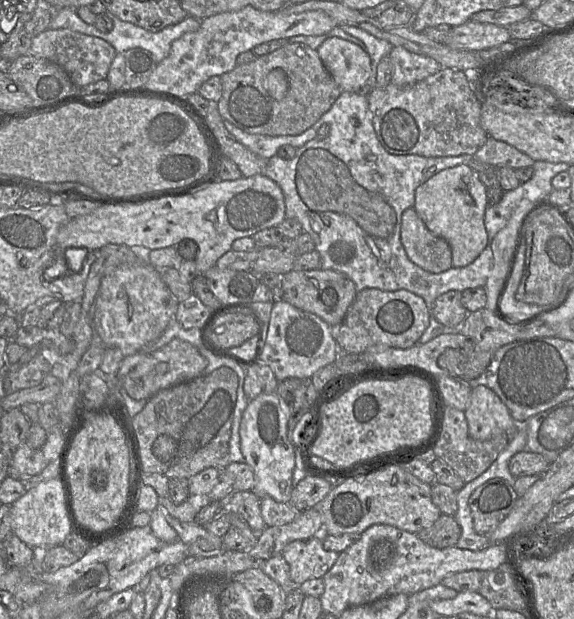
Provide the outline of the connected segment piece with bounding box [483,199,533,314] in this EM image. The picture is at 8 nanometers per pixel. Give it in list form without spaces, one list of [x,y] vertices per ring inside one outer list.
[[[523,199],[506,226],[495,235],[492,241],[493,263],[483,287],[487,295],[487,308],[496,314],[520,231],[528,214],[526,212],[532,204],[530,200]]]

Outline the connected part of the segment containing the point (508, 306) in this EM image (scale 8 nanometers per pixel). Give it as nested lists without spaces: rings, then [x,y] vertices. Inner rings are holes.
[[[526,244],[520,246],[515,264],[514,274],[500,303],[502,315],[515,322],[528,322],[537,318],[545,306],[524,303],[516,299],[515,294],[523,275]]]

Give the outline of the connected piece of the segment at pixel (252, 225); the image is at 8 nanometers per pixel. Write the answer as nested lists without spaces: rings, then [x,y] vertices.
[[[258,174],[252,177],[242,176],[241,178],[237,180],[231,180],[231,181],[218,180],[217,182],[213,184],[207,185],[203,189],[200,189],[191,194],[181,196],[181,197],[165,197],[165,198],[145,202],[139,205],[98,206],[92,213],[71,218],[63,227],[61,227],[57,235],[56,245],[62,251],[66,251],[67,248],[70,248],[70,249],[67,249],[67,251],[64,254],[66,258],[69,256],[68,253],[70,252],[70,250],[73,253],[83,252],[84,254],[86,254],[87,251],[99,250],[101,247],[108,244],[126,245],[128,247],[143,246],[148,248],[149,250],[154,250],[154,249],[160,249],[160,248],[165,248],[169,246],[175,246],[184,239],[191,239],[191,240],[194,240],[198,245],[198,255],[195,261],[196,261],[199,274],[203,275],[207,270],[209,270],[211,267],[216,265],[220,257],[222,257],[226,252],[232,249],[232,243],[236,239],[243,238],[243,237],[252,237],[255,233],[257,233],[260,230],[263,230],[269,227],[277,227],[285,218],[286,218],[285,200],[284,200],[284,195],[281,188],[279,187],[277,183],[275,183],[273,180],[271,180],[267,176],[263,174]]]

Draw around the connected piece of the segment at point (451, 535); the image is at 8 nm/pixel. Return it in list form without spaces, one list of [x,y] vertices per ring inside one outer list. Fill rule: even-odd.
[[[441,514],[430,526],[421,529],[416,536],[430,547],[443,549],[456,546],[461,528],[454,516]]]

